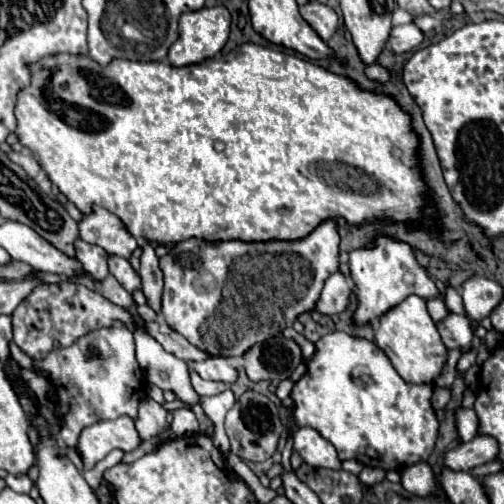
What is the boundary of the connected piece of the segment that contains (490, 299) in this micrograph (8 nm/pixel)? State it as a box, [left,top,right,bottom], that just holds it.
[461,276,503,328]

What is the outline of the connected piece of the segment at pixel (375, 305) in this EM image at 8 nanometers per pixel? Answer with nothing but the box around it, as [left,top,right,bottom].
[349,234,441,326]

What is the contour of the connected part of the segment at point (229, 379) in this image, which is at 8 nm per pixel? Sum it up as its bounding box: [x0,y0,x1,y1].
[191,356,237,386]

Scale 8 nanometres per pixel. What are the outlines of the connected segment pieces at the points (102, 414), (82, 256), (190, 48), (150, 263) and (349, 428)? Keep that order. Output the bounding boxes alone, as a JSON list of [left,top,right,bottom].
[[33,328,147,456],[75,240,109,282],[169,6,231,66],[141,244,163,314],[287,332,439,470]]

